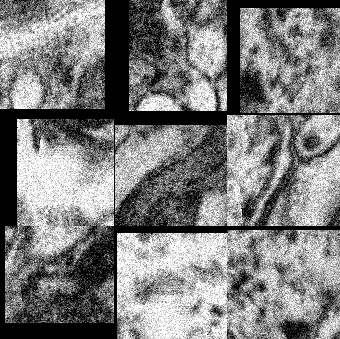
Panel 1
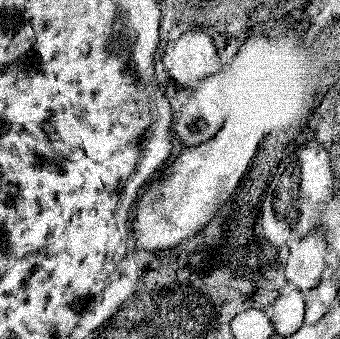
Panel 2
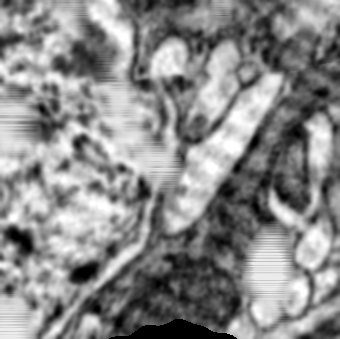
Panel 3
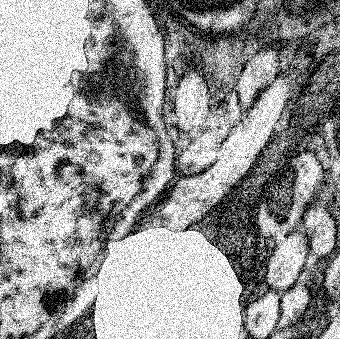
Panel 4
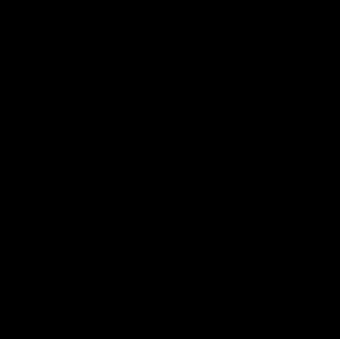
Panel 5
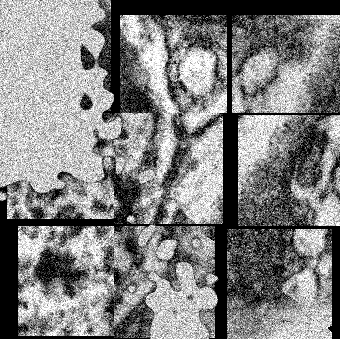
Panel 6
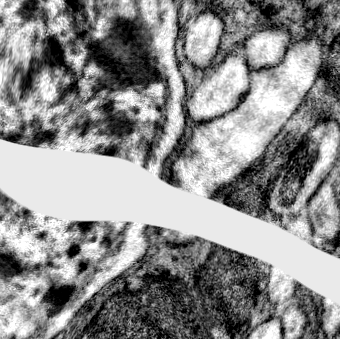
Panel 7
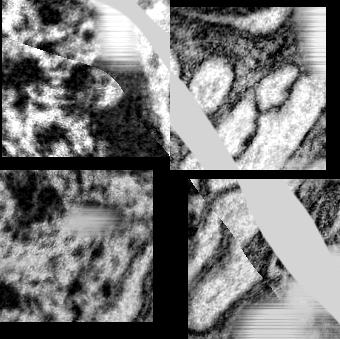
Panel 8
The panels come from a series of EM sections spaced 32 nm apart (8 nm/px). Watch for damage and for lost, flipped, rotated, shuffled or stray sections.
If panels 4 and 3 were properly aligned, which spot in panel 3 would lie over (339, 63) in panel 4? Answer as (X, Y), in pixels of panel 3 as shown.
(300, 45)

